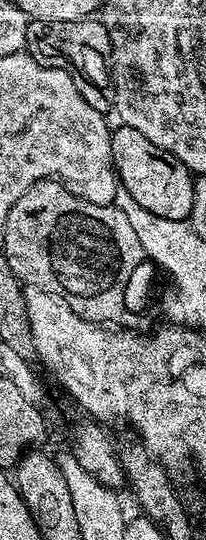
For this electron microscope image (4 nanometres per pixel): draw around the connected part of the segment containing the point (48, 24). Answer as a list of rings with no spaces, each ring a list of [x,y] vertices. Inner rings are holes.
[[[33,18],[27,26],[27,42],[29,55],[43,66],[51,66],[71,74],[75,86],[79,86],[79,94],[95,106],[102,114],[114,111],[115,90],[111,83],[111,65],[109,48],[111,38],[107,34],[107,26],[97,18]]]

